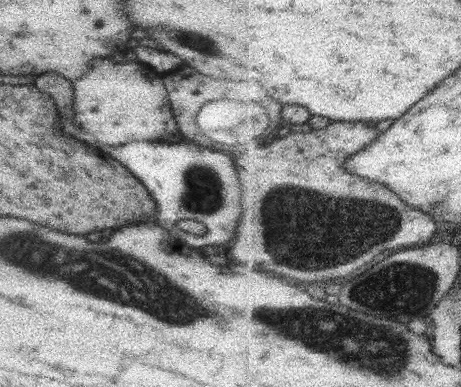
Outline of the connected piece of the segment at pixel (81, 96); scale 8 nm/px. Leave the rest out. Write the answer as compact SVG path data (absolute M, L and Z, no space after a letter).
M108 58L94 60L92 68L78 80L72 81L74 88L74 118L68 122L60 118L62 132L72 138L84 140L86 144L100 146L100 144L124 144L130 140L164 140L166 142L180 142L184 136L178 132L174 116L170 112L166 90L162 86L162 76L158 76L148 66L128 62L116 64Z

